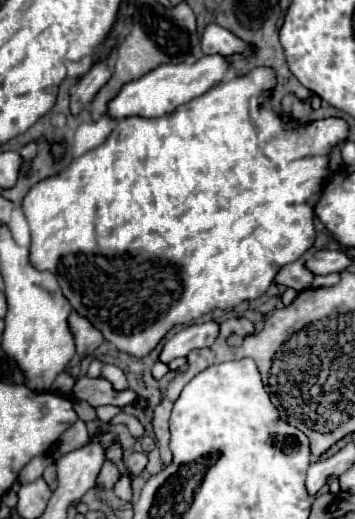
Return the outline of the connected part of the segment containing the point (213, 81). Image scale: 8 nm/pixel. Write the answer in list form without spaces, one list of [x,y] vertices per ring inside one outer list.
[[[202,56],[200,60],[192,64],[162,64],[148,72],[146,76],[128,82],[122,86],[120,94],[108,104],[108,114],[112,118],[122,118],[122,116],[146,116],[146,118],[156,118],[156,116],[166,116],[174,112],[174,108],[202,96],[208,92],[212,86],[216,86],[226,70],[228,70],[228,60],[224,56]]]

